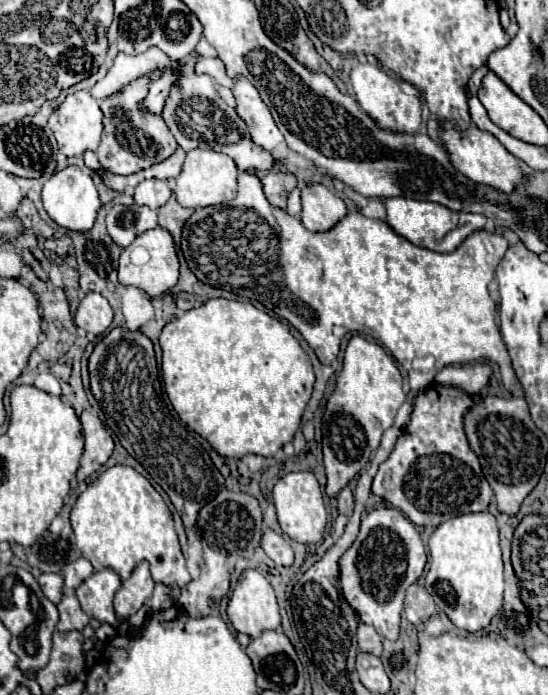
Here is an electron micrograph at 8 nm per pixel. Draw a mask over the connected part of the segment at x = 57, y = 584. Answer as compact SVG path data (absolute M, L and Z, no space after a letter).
M43 574L43 576L39 578L39 584L41 584L45 596L47 596L51 602L59 604L59 600L61 600L61 596L63 596L63 584L65 584L65 582L63 582L63 576L59 576L59 574Z

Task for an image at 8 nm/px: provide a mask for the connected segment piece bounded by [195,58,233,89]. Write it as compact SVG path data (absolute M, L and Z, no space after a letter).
M197 58L195 62L195 74L207 74L211 76L220 86L232 89L233 82L225 72L225 66L219 58Z

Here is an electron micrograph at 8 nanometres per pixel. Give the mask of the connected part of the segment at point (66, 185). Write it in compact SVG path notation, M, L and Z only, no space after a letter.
M67 166L65 170L55 172L45 182L45 186L43 186L43 208L49 214L49 218L53 222L57 222L59 226L63 226L67 230L85 232L87 228L93 228L97 210L101 208L101 202L99 202L99 194L97 194L97 188L95 188L91 176L83 174L77 166Z

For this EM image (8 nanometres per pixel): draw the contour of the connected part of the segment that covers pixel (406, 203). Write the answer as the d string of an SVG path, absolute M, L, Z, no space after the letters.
M387 198L387 224L407 238L409 242L429 248L435 252L453 252L469 234L483 230L487 218L483 214L463 214L463 212L451 212L449 208L435 204L435 202L425 202L425 200L409 200L409 198Z

